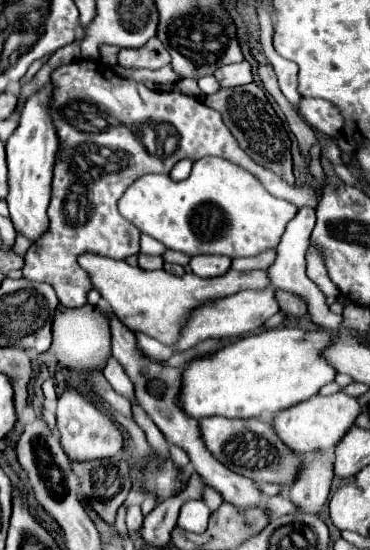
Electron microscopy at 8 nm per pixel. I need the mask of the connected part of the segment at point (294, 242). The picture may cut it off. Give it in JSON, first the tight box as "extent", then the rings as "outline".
{"extent":[269,207,341,333],"outline":[[[305,207],[305,209],[299,209],[297,215],[289,221],[289,225],[285,227],[285,233],[281,237],[281,243],[279,243],[279,249],[277,251],[277,259],[273,261],[273,265],[269,267],[269,277],[271,277],[271,283],[273,287],[277,289],[283,289],[283,291],[289,291],[297,297],[301,297],[305,303],[307,303],[307,311],[311,315],[311,321],[325,329],[325,331],[331,331],[335,333],[341,325],[341,315],[333,315],[325,303],[325,295],[321,293],[321,289],[317,289],[317,285],[313,285],[313,281],[309,281],[309,277],[305,275],[305,249],[309,245],[309,237],[311,237],[311,231],[313,231],[313,225],[315,225],[315,211]]]}

